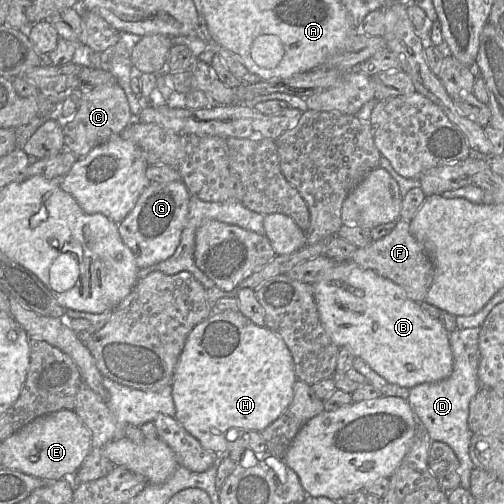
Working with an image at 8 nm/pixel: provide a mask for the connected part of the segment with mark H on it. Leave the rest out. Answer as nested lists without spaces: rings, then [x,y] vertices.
[[[226,310],[221,313],[213,313],[205,320],[198,323],[187,336],[184,348],[175,367],[173,380],[171,383],[172,396],[176,408],[175,418],[177,421],[193,436],[201,445],[215,453],[217,456],[226,455],[229,441],[226,439],[226,433],[230,428],[239,430],[254,430],[261,432],[288,408],[293,400],[293,386],[297,377],[294,370],[294,362],[290,350],[283,339],[268,327],[260,327],[245,317],[240,311]]]

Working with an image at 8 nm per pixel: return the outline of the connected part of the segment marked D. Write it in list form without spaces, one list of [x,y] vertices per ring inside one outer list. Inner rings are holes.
[[[480,327],[455,329],[449,333],[449,343],[453,354],[453,370],[449,377],[432,383],[422,383],[409,389],[408,403],[418,420],[425,426],[430,439],[447,444],[455,453],[458,461],[460,486],[470,488],[470,475],[475,468],[469,455],[472,432],[468,427],[469,404],[480,388],[478,347]]]

